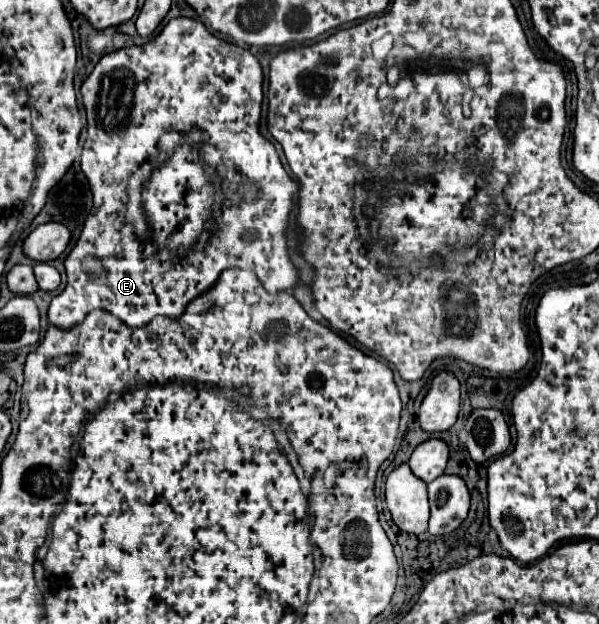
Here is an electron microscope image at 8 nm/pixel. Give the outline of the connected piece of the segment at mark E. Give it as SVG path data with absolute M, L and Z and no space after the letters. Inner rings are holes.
M174 18L174 20L170 20L170 22L168 22L168 24L166 24L166 26L164 26L164 30L162 30L162 32L160 32L160 34L158 34L158 36L156 36L156 38L154 38L154 40L152 40L152 42L148 42L148 44L144 44L144 46L132 46L132 48L122 48L122 50L116 50L116 52L110 52L110 54L106 54L106 56L104 56L104 58L102 58L102 60L100 60L100 62L98 62L98 64L96 64L96 68L94 68L94 70L92 70L92 74L90 74L90 76L88 76L88 78L86 78L86 80L84 80L84 84L82 84L82 88L80 88L80 98L82 98L82 104L84 104L84 108L86 108L86 114L88 114L88 138L86 138L86 142L84 142L84 150L82 150L82 172L84 172L84 174L86 174L86 178L88 178L88 182L90 182L90 188L92 188L92 194L94 194L94 206L92 206L92 214L90 214L90 216L88 216L88 218L86 218L86 222L84 222L84 228L82 228L82 234L80 234L80 240L78 240L78 244L76 244L76 246L74 246L74 250L72 250L72 252L70 252L70 254L68 254L68 258L66 258L66 262L64 262L64 266L66 266L66 274L68 274L68 284L66 284L66 288L64 288L64 290L62 290L62 292L60 292L60 294L58 294L58 296L54 296L54 300L52 300L52 304L50 304L50 310L48 310L48 320L50 320L50 324L56 324L56 326L60 326L60 328L72 328L72 326L76 326L76 324L78 324L78 322L80 322L80 320L82 320L82 318L86 318L86 314L88 314L88 312L92 312L92 310L96 310L96 308L100 308L100 310L108 310L108 312L110 312L110 314L114 314L114 316L118 316L118 318L120 318L120 320L122 320L122 322L124 322L124 324L128 324L128 326L132 326L132 328L140 328L140 326L146 326L146 324L148 324L148 322L150 322L150 320L152 320L152 318L154 318L154 316L182 316L182 314L184 314L184 310L186 310L186 306L188 306L188 302L190 302L190 300L192 300L192 298L196 298L196 296L200 296L200 294L202 294L202 292L206 292L206 288L210 288L210 286L212 286L212 284L214 284L214 282L216 282L216 280L218 280L218 276L220 276L220 272L222 272L222 270L226 270L226 268L232 268L232 266L238 266L238 268L250 268L250 270L254 270L254 272L256 272L256 276L258 276L258 280L262 280L262 284L264 284L264 286L266 286L266 290L268 290L268 292L272 292L272 294L278 294L278 292L290 292L290 290L292 290L292 288L294 288L294 284L296 284L296 282L298 282L298 270L296 270L296 268L294 268L294 264L292 264L292 262L290 262L290 258L288 258L288 246L286 246L286 224L288 224L288 216L290 216L290 208L292 208L292 196L294 196L294 194L296 194L296 180L294 180L294 178L290 178L290 174L288 174L288 172L286 172L286 170L284 170L284 166L282 166L282 164L280 164L280 158L278 158L278 154L276 154L276 148L274 148L274 146L272 146L272 144L270 144L270 142L268 142L268 140L266 140L266 138L262 138L262 134L260 134L260 132L258 132L258 120L260 120L260 110L262 110L262 68L260 68L260 64L258 64L258 60L256 60L256 58L254 58L254 56L252 56L252 54L250 54L250 52L248 52L248 50L244 50L244 48L240 48L240 46L236 46L236 44L228 44L228 42L224 42L224 40L220 40L220 38L216 38L216 36L212 36L212 34L210 34L210 32L208 32L208 30L206 30L206 26L204 26L204 24L202 24L202 22L198 22L198 20L194 20L194 18ZM196 128L198 128L198 130L200 130L200 132L202 132L202 134L204 134L204 140L206 140L206 142L208 142L208 144L216 144L216 146L218 146L218 148L220 148L220 152L222 152L222 162L220 162L220 166L218 166L218 170L216 170L216 172L218 172L218 176L220 176L220 180L222 180L222 192L224 192L224 198L226 198L226 202L224 202L224 204L222 204L222 216L220 216L220 222L214 222L214 220L212 220L212 216L210 216L210 210L208 210L208 208L210 208L210 204L212 204L212 196L214 196L214 178L216 178L216 176L214 176L214 174L212 174L212 176L208 176L208 174L206 174L206 172L204 172L204 168L202 168L202 160L200 160L200 158L198 158L198 156L186 156L186 146L180 146L180 148L178 148L178 150L176 150L176 154L174 154L174 156L172 156L172 158L170 158L170 160L168 160L168 162L166 162L166 166L162 166L162 168L156 168L156 170L154 170L154 174L152 174L152 180L150 180L150 182L148 182L148 184L144 184L144 188L142 188L142 200L144 200L144 210L146 210L146 216L148 216L148 222L150 222L150 224L152 224L152 236L154 236L154 242L144 242L144 240L142 240L142 238L138 238L138 234L136 234L136 232L134 232L134 226L132 226L132 224L130 224L130 222L126 222L126 204L128 204L128 194L126 194L126 188L128 188L128 178L130 178L130 176L132 176L132 174L134 174L134 172L136 172L136 170L138 170L138 168L140 168L140 166L142 166L142 164L144 164L144 162L150 162L150 160L152 160L152 158L156 158L156 156L158 156L158 150L156 150L156 146L158 146L158 140L160 140L160 136L162 136L162 134L164 134L164 132L170 132L170 130L176 130L176 132L190 132L190 130L196 130Z

